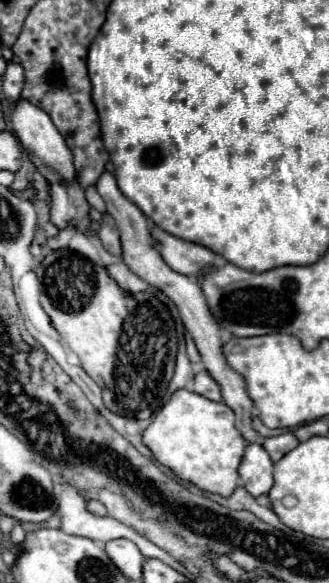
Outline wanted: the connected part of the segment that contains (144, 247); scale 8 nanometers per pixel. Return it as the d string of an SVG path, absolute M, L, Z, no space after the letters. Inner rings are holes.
M105 171L102 177L96 181L96 189L98 189L98 195L104 199L106 203L106 211L114 217L118 229L120 229L120 237L122 237L122 259L124 263L130 267L130 271L134 271L140 279L144 279L146 283L150 283L152 287L160 289L162 293L166 293L178 307L180 311L180 317L184 321L184 327L188 329L188 333L192 335L198 351L200 351L200 357L202 357L202 363L206 367L206 371L210 373L210 377L220 385L220 391L222 391L222 401L234 409L236 413L236 427L240 429L240 433L244 435L244 439L248 439L250 443L256 443L260 441L258 433L252 429L252 399L248 397L246 393L246 383L244 383L244 377L234 371L232 367L228 367L226 363L226 357L222 353L222 345L224 345L224 337L222 337L222 329L220 325L216 323L216 319L212 319L212 313L208 311L208 303L204 299L204 293L200 291L200 285L196 283L196 279L192 277L186 277L182 273L176 273L172 271L164 259L160 257L158 249L154 247L154 241L152 241L152 235L146 227L146 219L144 219L144 213L126 197L118 191L118 185L113 174ZM110 203L122 203L122 205L110 205Z

